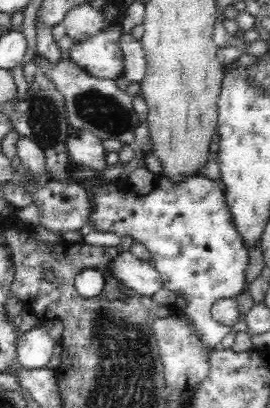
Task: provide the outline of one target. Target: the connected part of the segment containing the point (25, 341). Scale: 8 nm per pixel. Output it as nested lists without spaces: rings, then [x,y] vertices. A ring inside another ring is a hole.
[[[41,326],[32,327],[17,340],[17,360],[21,367],[33,370],[44,369],[51,358],[54,339]]]

